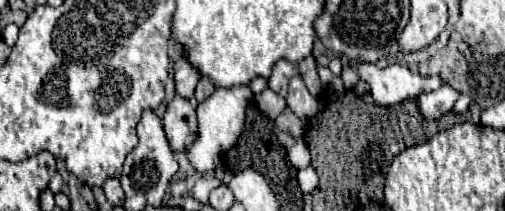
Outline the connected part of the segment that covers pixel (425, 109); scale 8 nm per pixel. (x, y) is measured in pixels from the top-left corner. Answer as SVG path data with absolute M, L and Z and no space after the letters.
M443 85L439 87L437 91L431 91L431 93L421 93L415 103L417 103L417 109L419 113L425 117L425 119L439 119L443 113L451 111L451 107L455 105L459 93L449 87L449 85Z

